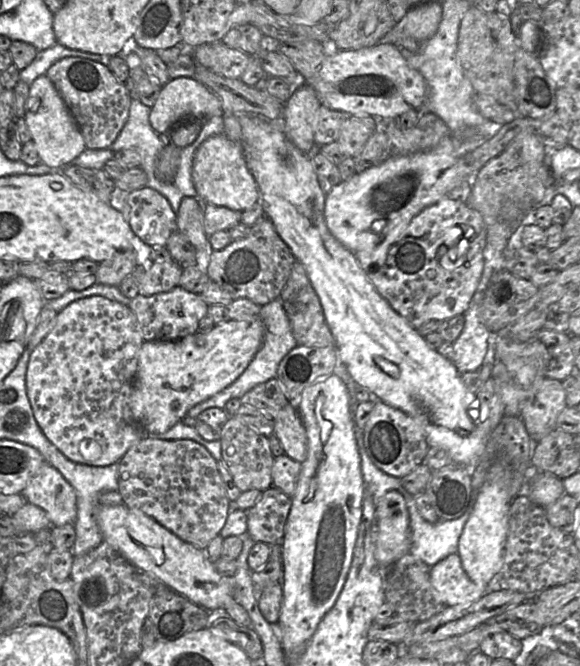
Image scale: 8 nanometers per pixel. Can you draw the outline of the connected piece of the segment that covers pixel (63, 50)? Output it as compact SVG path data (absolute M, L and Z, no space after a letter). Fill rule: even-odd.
M56 43L47 49L38 51L34 60L30 64L19 70L19 79L30 86L38 76L45 75L47 70L57 61L66 57L87 59L89 56L92 56L93 58L93 53L73 50Z

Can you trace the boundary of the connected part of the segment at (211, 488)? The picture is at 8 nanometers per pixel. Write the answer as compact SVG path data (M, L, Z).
M143 438L119 460L117 481L126 506L140 510L201 550L219 535L232 508L217 461L205 447L190 439Z

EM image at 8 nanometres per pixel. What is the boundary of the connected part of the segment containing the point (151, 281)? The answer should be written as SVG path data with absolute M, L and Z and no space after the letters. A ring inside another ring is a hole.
M174 259L151 264L147 273L139 282L138 293L143 296L150 296L168 292L178 286L183 273L183 268L180 264Z

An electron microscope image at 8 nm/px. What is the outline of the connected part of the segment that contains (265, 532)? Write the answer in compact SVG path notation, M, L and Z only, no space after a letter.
M272 485L246 511L247 534L255 543L281 545L291 506L292 498Z

